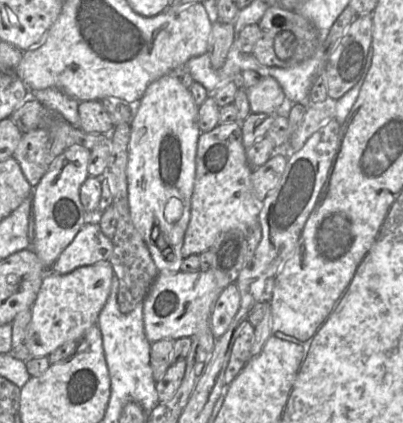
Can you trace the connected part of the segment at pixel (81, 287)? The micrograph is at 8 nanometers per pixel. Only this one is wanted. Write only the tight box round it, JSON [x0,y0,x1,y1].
[24,261,113,357]

